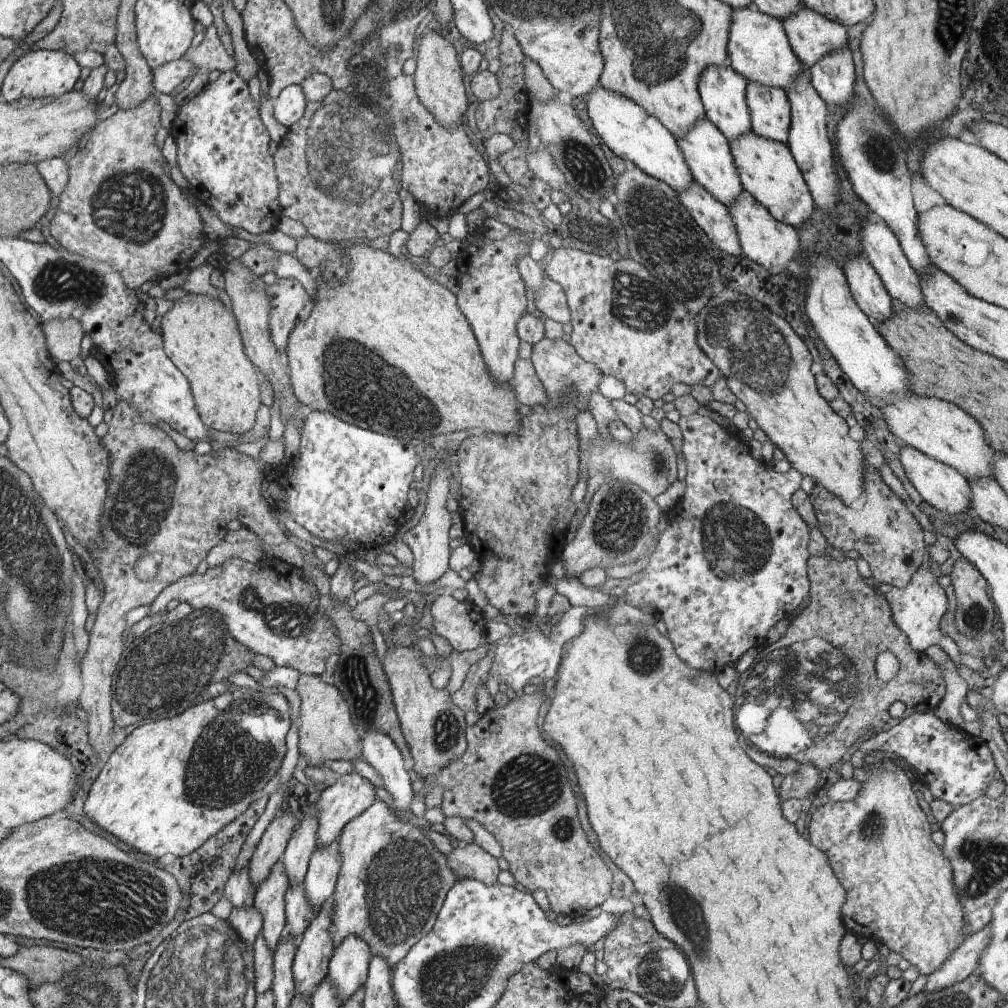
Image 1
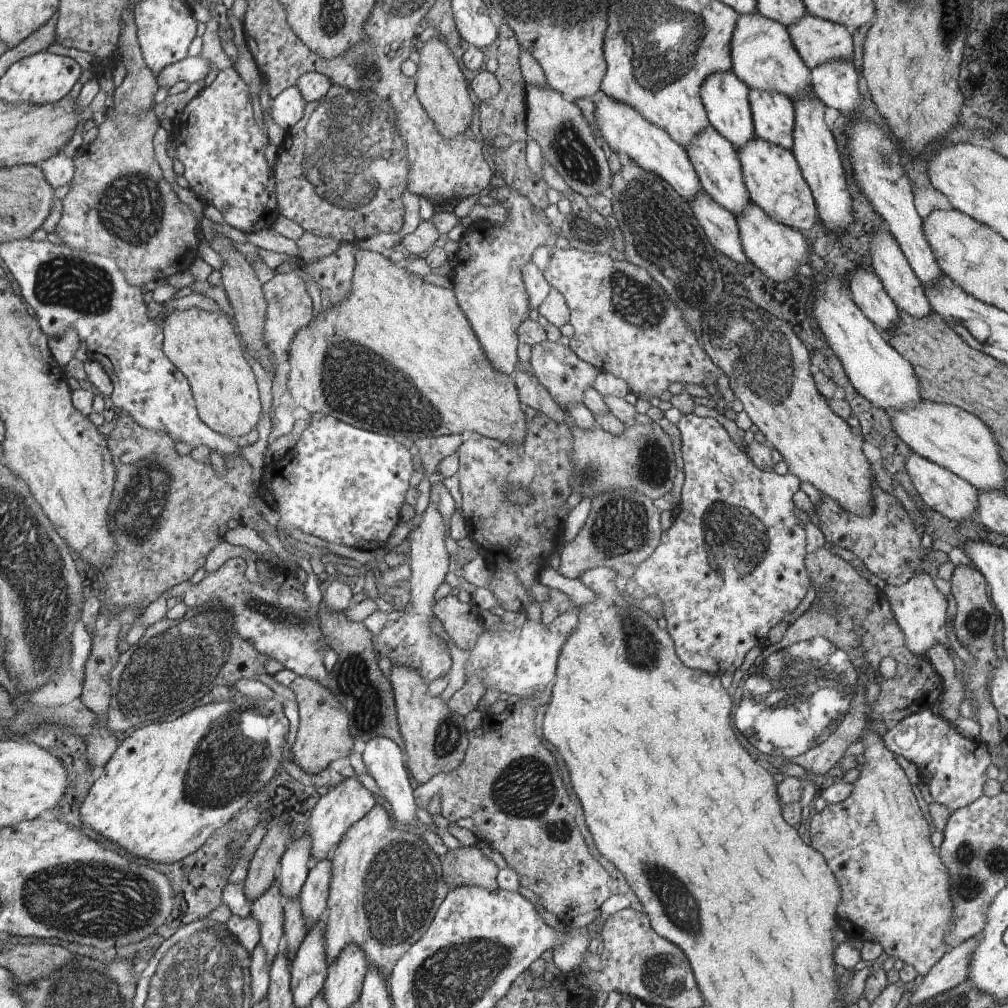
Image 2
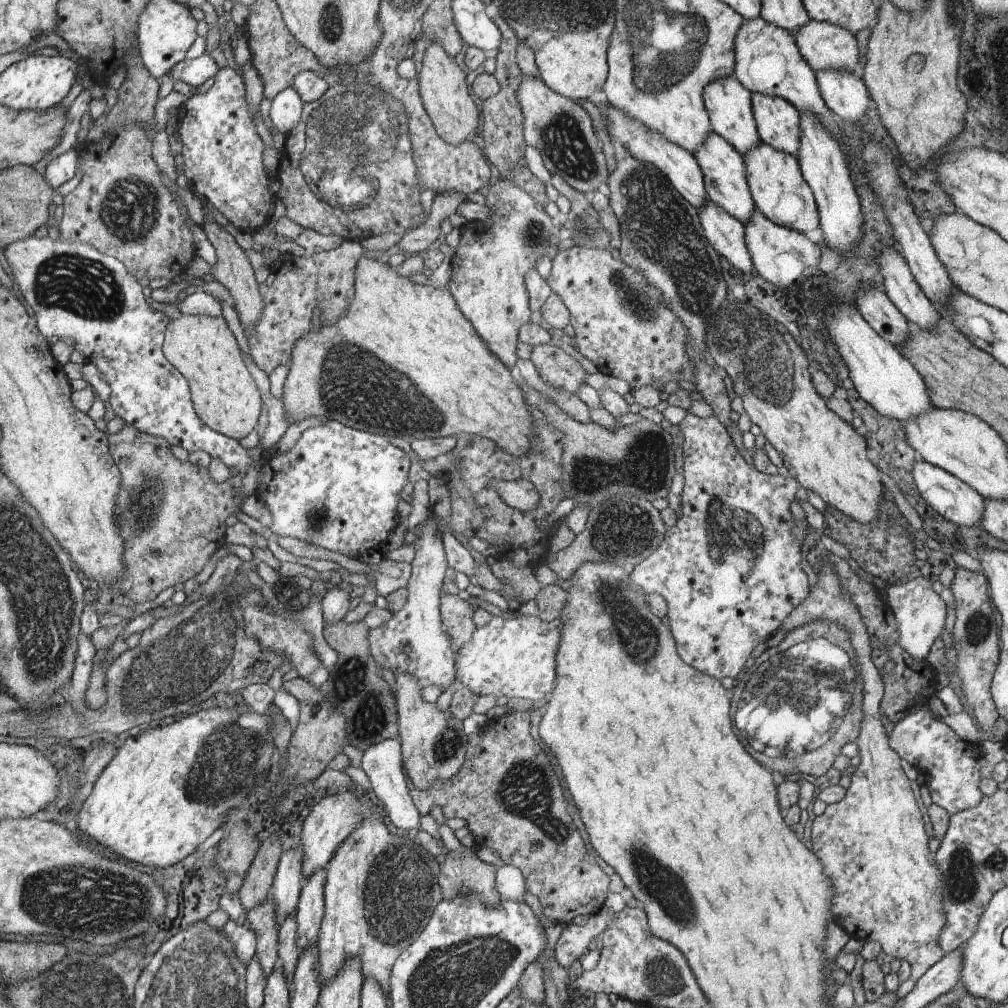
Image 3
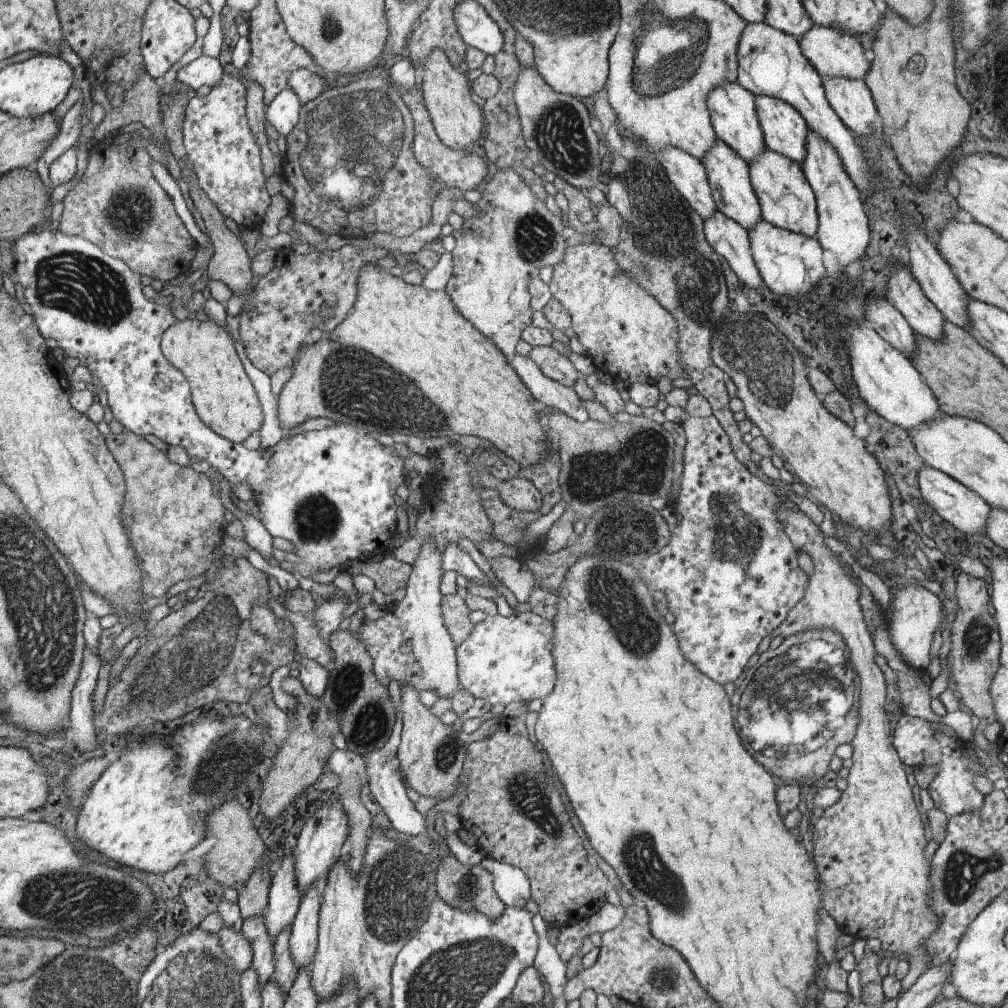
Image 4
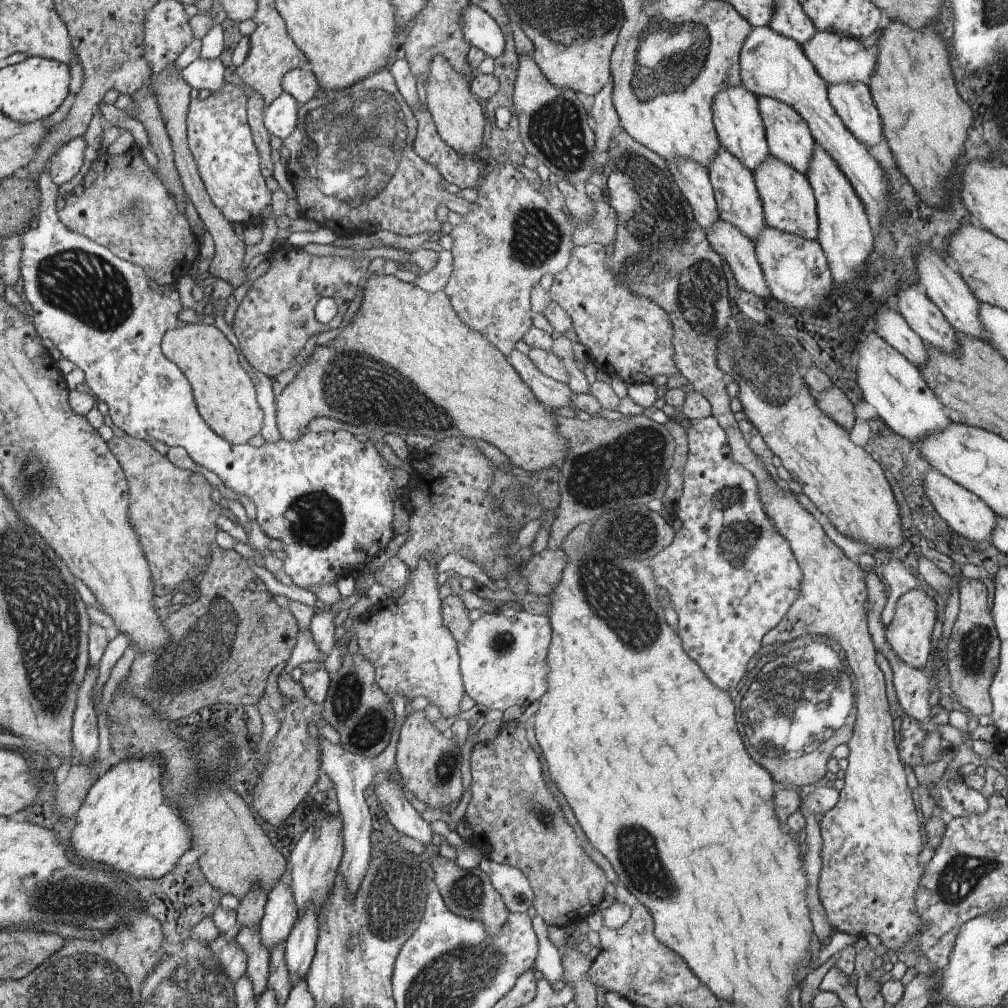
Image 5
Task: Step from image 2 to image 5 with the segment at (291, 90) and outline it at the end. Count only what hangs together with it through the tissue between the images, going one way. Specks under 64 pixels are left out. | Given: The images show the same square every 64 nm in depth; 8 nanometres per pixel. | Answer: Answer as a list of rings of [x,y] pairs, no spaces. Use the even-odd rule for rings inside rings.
[[[286,92],[274,103],[265,106],[263,124],[266,131],[282,140],[286,139],[297,126],[297,113],[300,104]]]

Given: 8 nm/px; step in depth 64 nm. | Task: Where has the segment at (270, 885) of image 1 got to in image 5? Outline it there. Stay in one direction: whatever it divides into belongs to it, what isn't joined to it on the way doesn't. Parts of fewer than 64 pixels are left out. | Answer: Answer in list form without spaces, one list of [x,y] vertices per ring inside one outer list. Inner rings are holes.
[[[259,924],[248,927],[242,926],[240,933],[235,938],[242,946],[247,956],[247,971],[253,987],[253,994],[259,998],[268,988],[270,978],[270,950],[262,944]]]

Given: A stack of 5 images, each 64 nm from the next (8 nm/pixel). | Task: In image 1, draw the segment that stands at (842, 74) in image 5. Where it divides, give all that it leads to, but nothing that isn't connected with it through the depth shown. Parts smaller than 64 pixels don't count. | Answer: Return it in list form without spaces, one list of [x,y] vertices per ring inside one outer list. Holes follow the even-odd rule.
[[[806,4],[796,14],[784,18],[783,24],[791,47],[806,66],[811,67],[834,50],[847,48],[847,28],[810,10]]]

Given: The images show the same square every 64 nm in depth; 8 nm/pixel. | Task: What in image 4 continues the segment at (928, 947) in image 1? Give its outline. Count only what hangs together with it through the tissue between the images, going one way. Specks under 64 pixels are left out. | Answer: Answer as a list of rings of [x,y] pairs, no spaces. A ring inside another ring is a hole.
[[[782,504],[782,510],[779,512],[780,522],[782,522],[782,526],[784,526],[787,536],[791,538],[796,549],[798,549],[799,554],[804,553],[810,556],[812,559],[812,564],[814,565],[814,572],[808,576],[809,580],[807,583],[806,591],[804,592],[804,596],[801,597],[799,603],[795,605],[792,612],[790,612],[787,616],[787,619],[783,621],[783,624],[780,624],[780,627],[777,627],[771,635],[768,635],[766,639],[763,641],[764,644],[760,644],[760,652],[764,652],[764,650],[769,650],[770,642],[776,636],[782,636],[784,639],[788,639],[790,636],[817,629],[831,629],[836,633],[839,633],[845,646],[847,647],[848,653],[848,662],[850,664],[854,664],[854,671],[856,674],[862,678],[862,694],[860,694],[860,702],[859,702],[859,726],[857,727],[857,732],[855,735],[854,746],[852,746],[853,754],[852,754],[852,766],[850,766],[850,774],[846,778],[846,782],[848,786],[846,786],[846,790],[841,792],[841,799],[839,802],[836,802],[833,806],[824,809],[824,814],[820,816],[820,818],[815,819],[814,824],[814,835],[813,835],[813,843],[814,843],[814,855],[813,860],[815,864],[815,868],[817,870],[819,876],[819,892],[821,893],[821,902],[822,908],[826,910],[827,914],[830,915],[834,921],[836,921],[836,925],[838,925],[839,929],[844,933],[851,935],[855,940],[856,939],[870,939],[872,937],[877,938],[882,941],[882,949],[886,951],[891,951],[893,953],[902,953],[908,954],[909,965],[910,965],[910,973],[905,977],[905,979],[901,982],[901,994],[902,992],[908,990],[912,984],[919,978],[920,974],[924,973],[928,970],[928,966],[926,962],[933,961],[935,962],[935,957],[930,957],[923,946],[923,942],[926,941],[930,935],[932,935],[936,928],[939,928],[939,920],[938,917],[935,916],[933,912],[929,910],[929,907],[933,903],[929,900],[931,896],[931,883],[930,879],[930,871],[931,864],[930,860],[924,858],[924,851],[927,845],[926,838],[924,836],[924,826],[922,825],[922,818],[920,818],[920,812],[918,812],[918,806],[916,806],[916,802],[914,802],[914,794],[912,793],[912,788],[910,784],[908,784],[906,772],[904,771],[904,766],[902,766],[902,762],[898,756],[898,752],[895,750],[893,746],[893,737],[892,736],[892,728],[890,728],[890,722],[888,720],[887,712],[884,710],[884,705],[886,701],[886,689],[887,685],[885,682],[884,674],[882,670],[878,668],[875,662],[875,658],[877,653],[875,652],[875,647],[873,644],[873,638],[871,637],[871,632],[869,631],[868,623],[866,622],[863,616],[863,611],[861,610],[859,599],[861,596],[861,584],[859,583],[859,578],[853,573],[852,568],[849,565],[845,564],[840,558],[837,557],[828,546],[826,546],[826,538],[825,535],[821,532],[821,528],[816,526],[804,512],[798,510],[791,510],[790,508],[786,508]]]

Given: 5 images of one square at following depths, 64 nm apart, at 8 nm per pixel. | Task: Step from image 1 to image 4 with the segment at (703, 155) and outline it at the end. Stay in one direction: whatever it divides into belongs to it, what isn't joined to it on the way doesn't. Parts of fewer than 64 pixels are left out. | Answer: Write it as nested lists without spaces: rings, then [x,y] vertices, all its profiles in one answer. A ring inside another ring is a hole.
[[[719,139],[703,159],[715,206],[719,212],[743,226],[748,234],[763,220],[759,198],[751,182],[750,166],[730,146]]]

